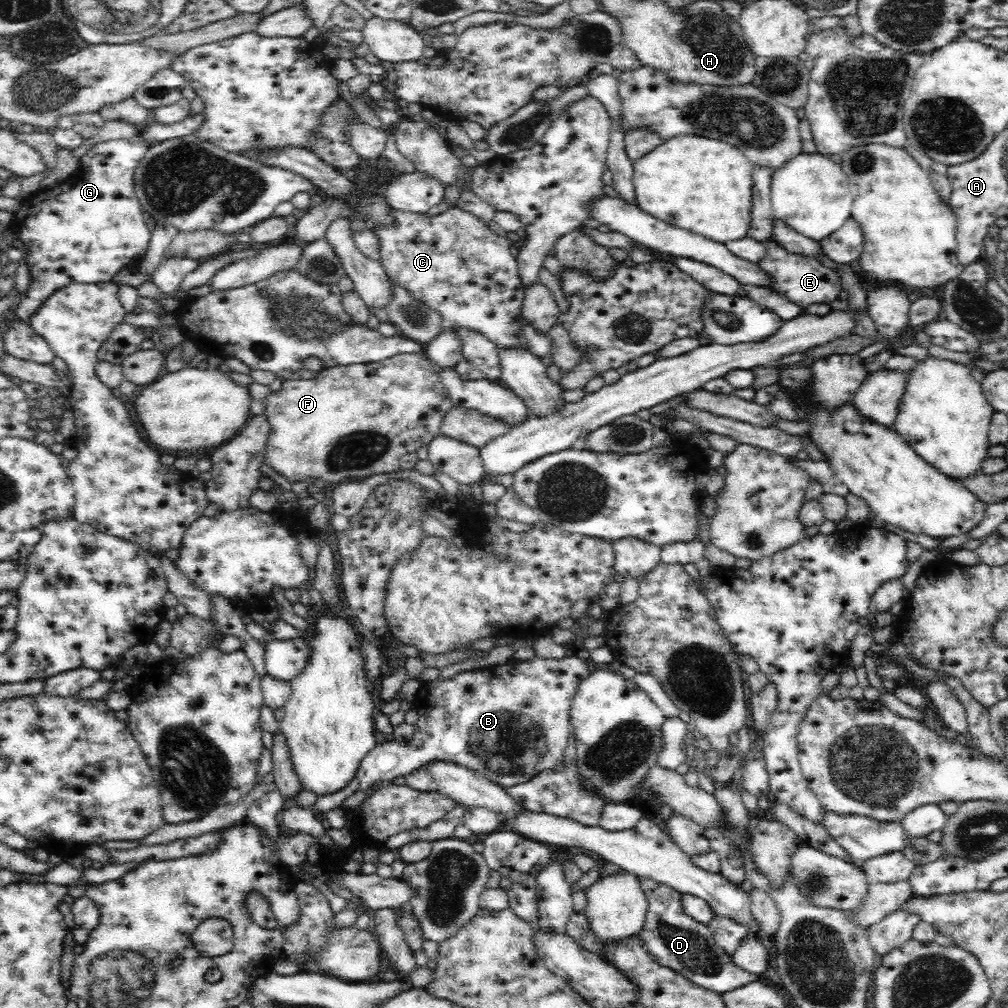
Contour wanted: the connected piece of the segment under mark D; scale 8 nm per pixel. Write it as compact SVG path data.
M638 877L638 882L646 895L648 908L644 928L637 936L647 953L653 956L660 966L679 972L694 984L720 995L747 985L752 980L758 980L758 975L746 972L734 964L731 955L726 954L714 941L711 928L694 920L683 911L680 892L642 877Z

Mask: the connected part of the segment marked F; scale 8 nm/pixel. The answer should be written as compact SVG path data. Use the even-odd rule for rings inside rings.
M404 353L392 358L381 360L380 362L368 364L349 364L346 367L326 367L323 368L315 377L304 378L302 380L283 381L282 387L278 391L272 391L265 400L263 400L264 413L270 432L268 440L265 444L264 463L270 468L280 473L290 484L306 480L306 478L314 478L317 484L335 486L343 482L356 482L364 480L372 475L386 474L398 470L414 470L415 465L419 462L417 455L418 449L424 444L428 444L432 438L441 434L440 425L447 410L452 408L453 404L448 397L446 387L440 381L440 375L436 370L433 361L428 361L424 355L420 353Z

